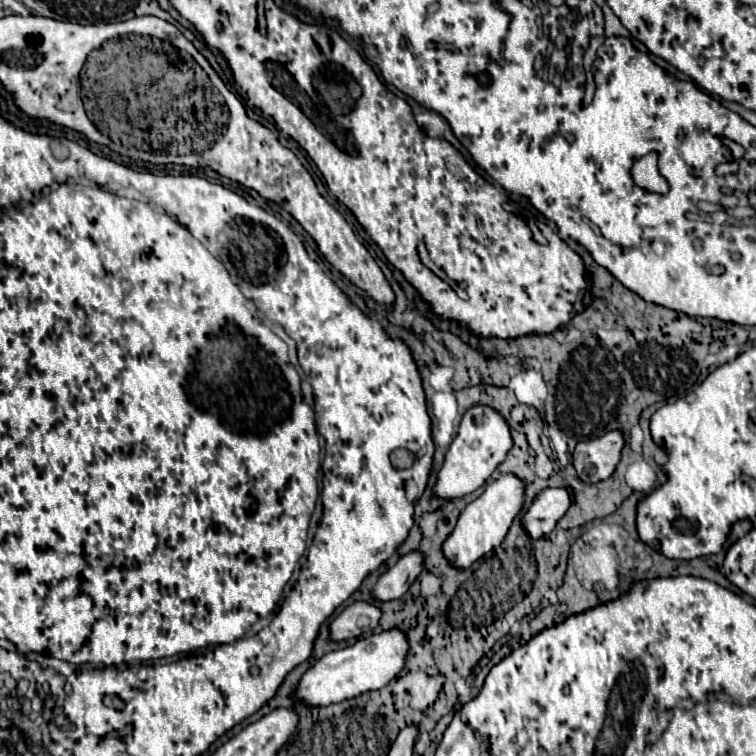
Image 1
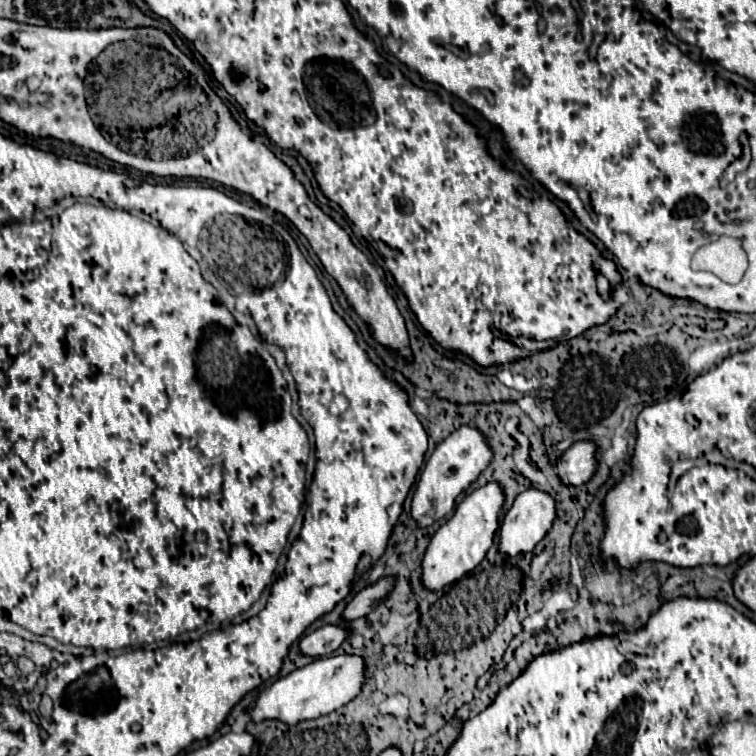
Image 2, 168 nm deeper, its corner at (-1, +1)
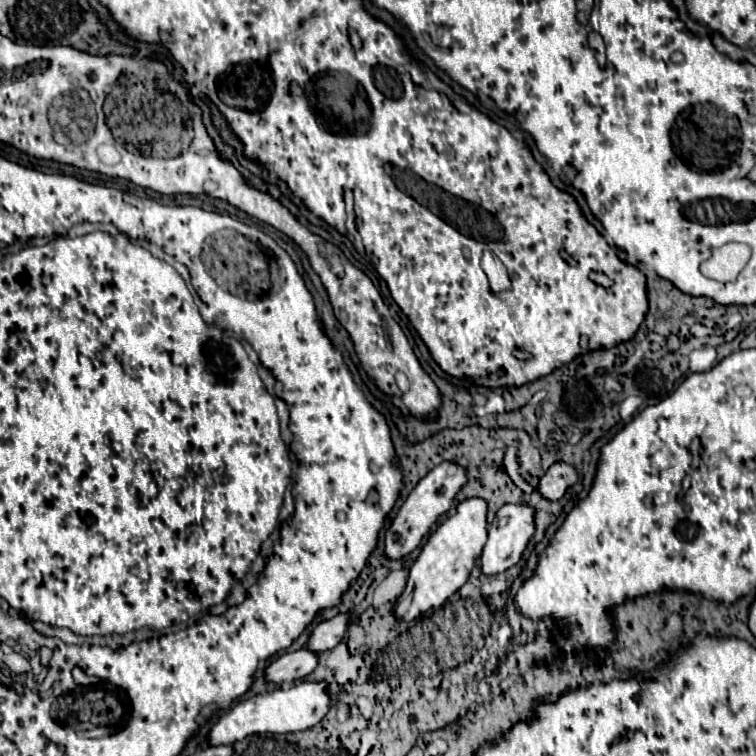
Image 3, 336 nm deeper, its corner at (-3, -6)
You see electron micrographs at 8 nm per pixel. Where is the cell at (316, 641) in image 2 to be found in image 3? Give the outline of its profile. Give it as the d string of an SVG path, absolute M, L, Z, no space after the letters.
M306 649L294 651L294 653L284 653L282 657L278 657L276 661L272 661L266 671L264 677L268 683L274 685L288 685L296 679L304 679L308 673L314 671L318 663L318 655Z

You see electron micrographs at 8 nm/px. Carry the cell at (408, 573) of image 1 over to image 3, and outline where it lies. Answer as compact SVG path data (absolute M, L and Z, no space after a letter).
M340 613L332 619L328 619L328 621L318 623L308 637L306 649L312 651L312 653L324 653L324 651L330 651L332 647L336 647L346 633L348 621L350 621L350 617Z

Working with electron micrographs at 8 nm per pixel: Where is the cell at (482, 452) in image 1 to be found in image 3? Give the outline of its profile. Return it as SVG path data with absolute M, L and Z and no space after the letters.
M450 461L440 463L424 479L420 479L420 483L410 491L408 499L398 509L396 517L392 519L390 527L384 533L384 555L392 561L398 561L398 559L406 557L408 553L412 553L420 545L424 535L430 531L430 527L438 521L438 517L450 509L456 493L462 489L466 479L468 479L466 469L462 469L460 465L450 463Z

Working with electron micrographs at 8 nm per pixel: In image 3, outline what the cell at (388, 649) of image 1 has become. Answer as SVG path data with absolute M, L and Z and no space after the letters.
M298 681L290 687L280 687L264 695L250 697L246 701L236 703L228 713L224 713L206 735L204 747L216 745L232 745L234 741L242 741L252 733L296 733L314 727L330 707L330 697L326 693L326 683L308 683Z

